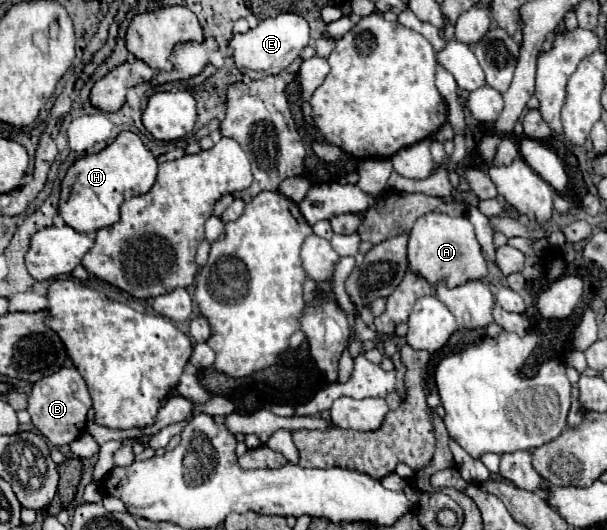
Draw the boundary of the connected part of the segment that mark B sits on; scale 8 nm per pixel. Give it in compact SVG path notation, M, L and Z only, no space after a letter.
M60 368L58 372L38 380L28 398L28 412L34 426L54 446L66 446L74 442L86 428L86 414L92 408L88 386L76 368Z

